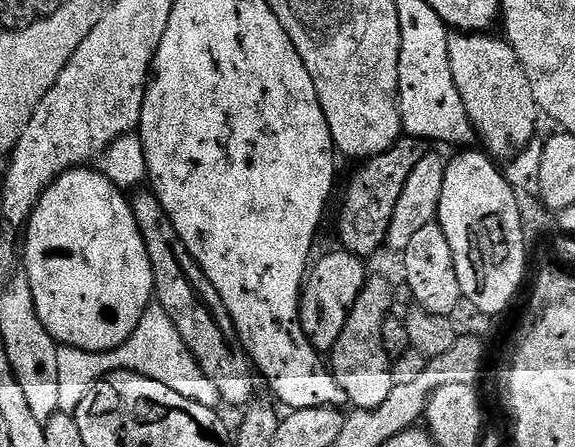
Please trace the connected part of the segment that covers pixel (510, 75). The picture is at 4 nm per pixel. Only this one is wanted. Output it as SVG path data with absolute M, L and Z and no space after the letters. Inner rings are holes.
M491 32L452 33L449 37L449 68L478 141L483 141L482 149L490 157L502 160L510 154L518 155L536 137L535 125L541 119L541 111L533 100L533 88L529 84L529 76L525 76L525 68L521 68L521 60L517 60L517 52L510 42L502 37L494 38L493 35Z

